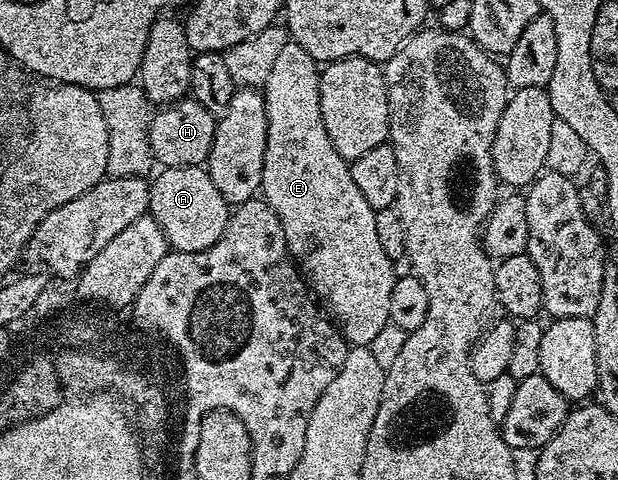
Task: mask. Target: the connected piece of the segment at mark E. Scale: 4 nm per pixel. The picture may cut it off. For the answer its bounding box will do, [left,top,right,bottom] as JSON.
[260,40,395,348]

